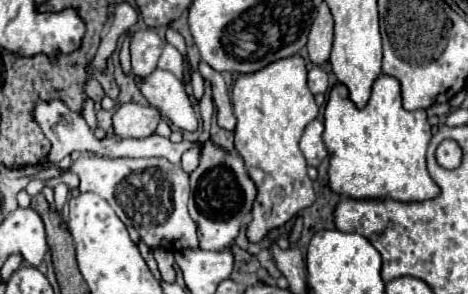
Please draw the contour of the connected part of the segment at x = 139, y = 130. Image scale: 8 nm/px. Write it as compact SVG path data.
M127 102L113 114L113 134L117 138L147 138L155 132L159 120L157 108Z

